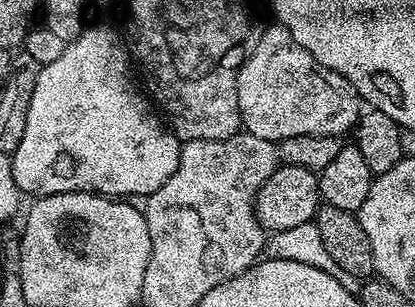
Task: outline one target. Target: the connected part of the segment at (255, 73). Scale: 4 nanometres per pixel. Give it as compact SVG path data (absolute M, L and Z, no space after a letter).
M280 24L266 25L259 44L237 73L237 99L244 133L268 142L291 136L345 136L363 113L361 97L339 72L331 72L307 48L299 48Z

